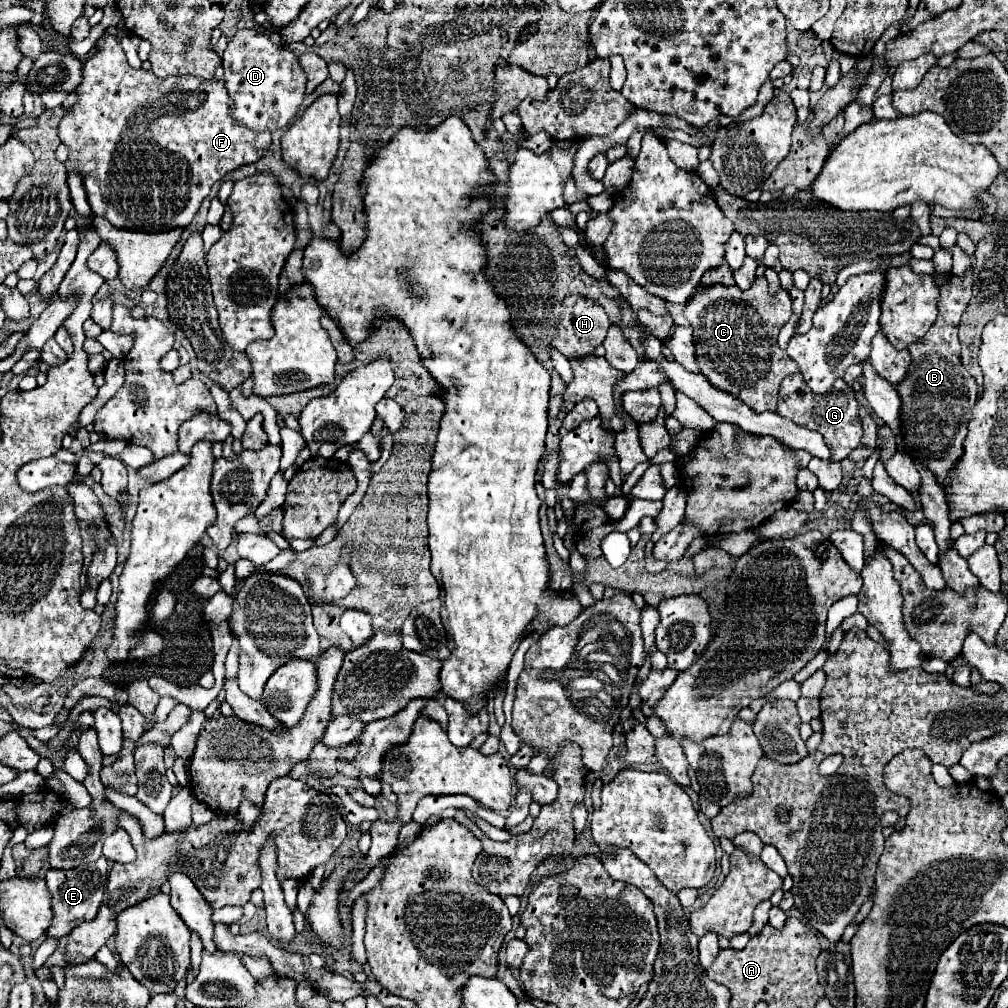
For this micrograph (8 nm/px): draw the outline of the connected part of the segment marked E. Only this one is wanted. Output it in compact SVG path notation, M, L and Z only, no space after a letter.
M99 858L97 862L91 862L91 864L85 864L83 868L73 868L73 870L49 868L45 882L51 892L53 920L47 928L47 936L59 940L67 936L77 924L93 920L97 916L97 910L101 906L101 900L107 888L107 876L109 876L109 862L105 858Z

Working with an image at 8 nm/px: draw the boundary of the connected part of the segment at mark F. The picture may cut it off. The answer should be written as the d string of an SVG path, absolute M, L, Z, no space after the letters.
M105 34L99 40L97 52L91 54L91 58L83 64L83 82L79 84L79 88L75 90L79 96L79 102L71 108L71 112L63 118L63 124L59 124L59 136L61 142L69 146L69 160L65 162L65 168L77 170L83 174L83 186L87 190L89 196L89 204L95 216L101 216L105 220L109 220L115 228L121 230L133 230L133 232L169 232L173 228L185 228L191 224L191 220L195 218L201 202L207 198L211 186L215 182L219 182L225 174L245 166L245 164L253 164L255 160L263 158L269 152L271 146L271 132L253 132L249 128L245 128L243 124L239 124L233 116L231 116L231 98L227 94L225 82L211 78L195 78L195 76L167 76L167 78L157 78L153 72L143 70L143 68L131 68L125 52L121 48L119 38Z

